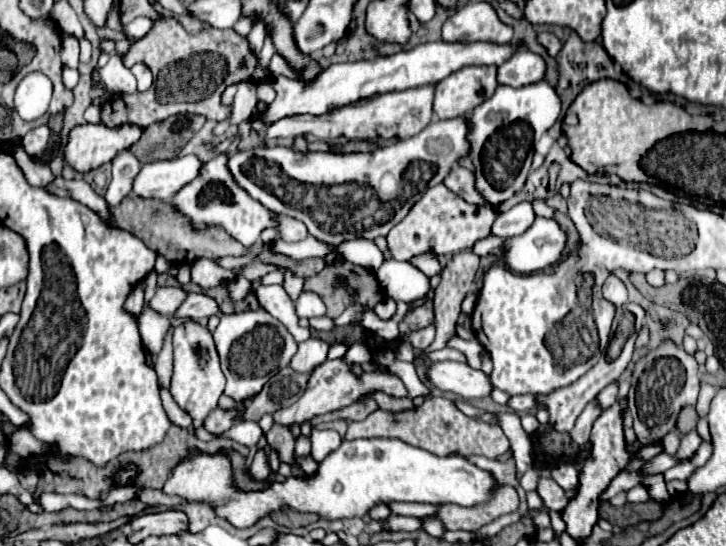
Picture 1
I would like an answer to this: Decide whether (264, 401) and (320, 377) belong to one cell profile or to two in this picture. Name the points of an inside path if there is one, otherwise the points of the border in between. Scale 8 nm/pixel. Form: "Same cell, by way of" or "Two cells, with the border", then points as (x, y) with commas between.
Two cells, with the border (273, 415), (277, 410), (292, 406), (292, 403), (301, 398), (306, 390), (310, 373)

